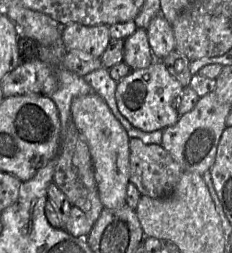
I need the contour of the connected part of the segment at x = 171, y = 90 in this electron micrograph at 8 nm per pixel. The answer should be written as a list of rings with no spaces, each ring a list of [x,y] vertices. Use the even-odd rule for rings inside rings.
[[[161,60],[147,68],[131,71],[125,78],[117,82],[116,103],[120,114],[135,128],[144,132],[164,130],[177,123],[180,115],[177,102],[180,100],[182,85],[173,78]]]

